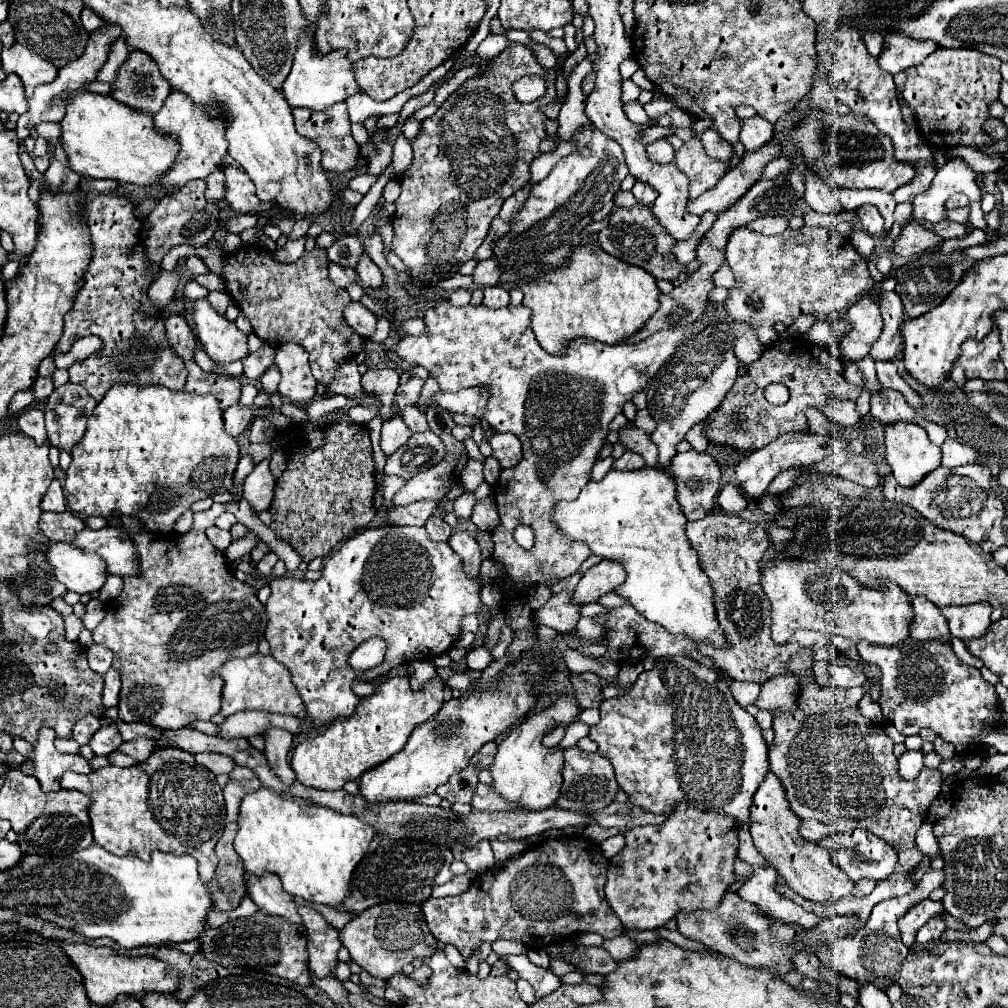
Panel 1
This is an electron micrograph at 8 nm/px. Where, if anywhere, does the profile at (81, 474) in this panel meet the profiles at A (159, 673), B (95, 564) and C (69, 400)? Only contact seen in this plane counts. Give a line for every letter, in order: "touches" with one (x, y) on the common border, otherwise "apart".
A: touches (158, 533)
B: apart
C: touches (86, 427)

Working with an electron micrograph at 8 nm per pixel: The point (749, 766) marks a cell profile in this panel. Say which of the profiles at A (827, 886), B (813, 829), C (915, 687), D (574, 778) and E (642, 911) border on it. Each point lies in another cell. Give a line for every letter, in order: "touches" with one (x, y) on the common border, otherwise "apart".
A: touches (754, 795)
B: apart
C: apart
D: touches (606, 758)
E: touches (714, 812)

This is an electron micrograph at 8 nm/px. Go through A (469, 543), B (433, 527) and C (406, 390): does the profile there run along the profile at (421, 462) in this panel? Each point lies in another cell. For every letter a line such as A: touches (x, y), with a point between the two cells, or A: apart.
A: apart
B: apart
C: apart

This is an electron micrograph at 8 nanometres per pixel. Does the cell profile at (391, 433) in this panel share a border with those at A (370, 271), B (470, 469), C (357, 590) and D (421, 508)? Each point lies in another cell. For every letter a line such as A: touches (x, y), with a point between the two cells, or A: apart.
A: apart
B: apart
C: apart
D: apart

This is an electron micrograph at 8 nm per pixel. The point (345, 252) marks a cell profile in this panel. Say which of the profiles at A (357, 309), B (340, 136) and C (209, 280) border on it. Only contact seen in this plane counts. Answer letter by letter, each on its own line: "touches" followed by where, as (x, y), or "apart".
A: apart
B: apart
C: apart

